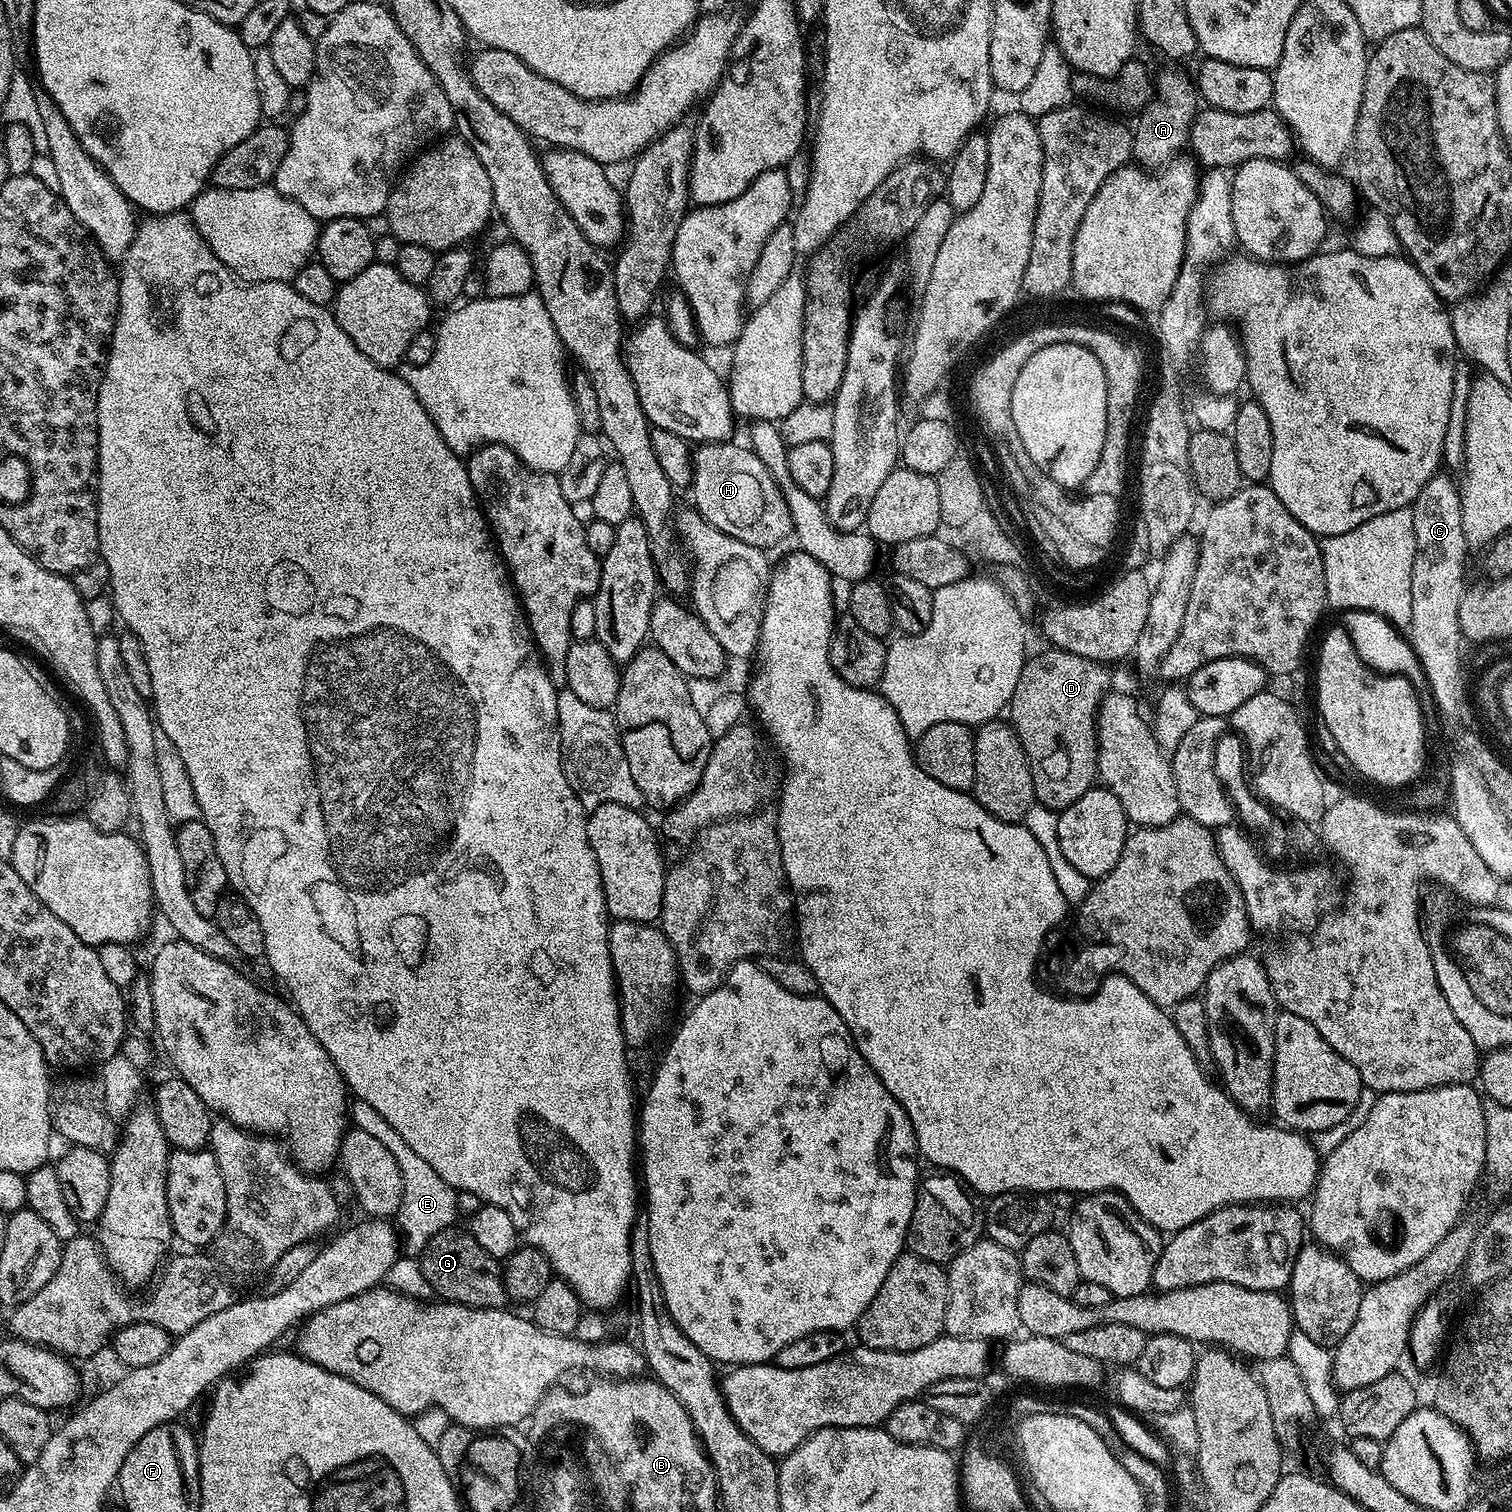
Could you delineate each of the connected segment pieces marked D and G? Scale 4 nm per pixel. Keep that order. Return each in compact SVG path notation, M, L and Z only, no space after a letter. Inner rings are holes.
M1048 646L1045 649L1045 652L1040 652L1037 656L1029 655L1025 659L1018 686L1012 695L1010 723L1022 742L1032 771L1036 803L1063 810L1078 802L1078 798L1082 798L1082 794L1086 794L1086 790L1090 790L1097 783L1096 715L1100 713L1100 704L1113 684L1107 663L1082 658L1061 648Z
M453 1226L434 1234L418 1253L422 1278L441 1301L465 1304L471 1308L503 1308L506 1304L502 1264L497 1257L486 1254L471 1231Z

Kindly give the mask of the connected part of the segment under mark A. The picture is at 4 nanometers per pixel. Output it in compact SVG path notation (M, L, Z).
M1168 68L1154 80L1154 95L1135 117L1132 134L1132 160L1145 170L1159 170L1189 147L1188 136L1198 111L1198 91L1193 77L1183 76L1176 68Z

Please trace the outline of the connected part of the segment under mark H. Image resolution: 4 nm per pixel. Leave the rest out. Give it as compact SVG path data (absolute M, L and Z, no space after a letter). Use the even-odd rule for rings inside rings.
M736 443L700 444L693 451L690 489L696 503L693 505L710 526L738 538L738 542L769 550L793 535L790 506L786 506L786 498L762 458L754 455L751 447Z

